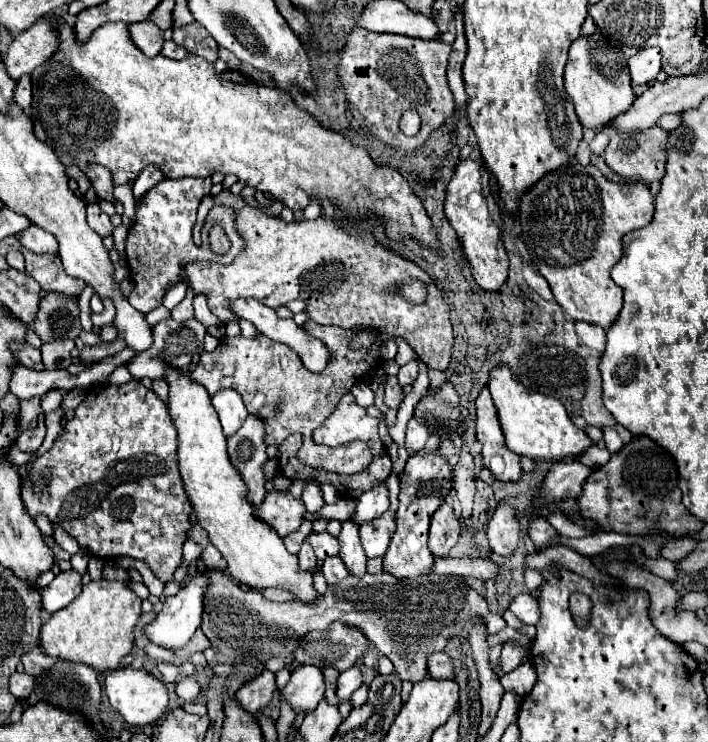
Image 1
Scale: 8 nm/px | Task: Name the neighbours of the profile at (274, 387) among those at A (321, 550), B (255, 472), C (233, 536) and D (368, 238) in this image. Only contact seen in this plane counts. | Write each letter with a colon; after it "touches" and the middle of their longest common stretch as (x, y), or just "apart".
A: apart
B: touches (265, 425)
C: touches (200, 384)
D: touches (342, 327)

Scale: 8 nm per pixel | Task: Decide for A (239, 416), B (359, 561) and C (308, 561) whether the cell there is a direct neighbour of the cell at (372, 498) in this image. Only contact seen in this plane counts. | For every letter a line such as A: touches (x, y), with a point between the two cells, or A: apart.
A: apart
B: touches (355, 521)
C: apart

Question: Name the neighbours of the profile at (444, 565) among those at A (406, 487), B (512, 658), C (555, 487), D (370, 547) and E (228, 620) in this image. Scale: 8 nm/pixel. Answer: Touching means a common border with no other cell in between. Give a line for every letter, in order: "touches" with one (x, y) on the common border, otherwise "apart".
A: touches (432, 565)
B: apart
C: apart
D: apart
E: touches (447, 575)

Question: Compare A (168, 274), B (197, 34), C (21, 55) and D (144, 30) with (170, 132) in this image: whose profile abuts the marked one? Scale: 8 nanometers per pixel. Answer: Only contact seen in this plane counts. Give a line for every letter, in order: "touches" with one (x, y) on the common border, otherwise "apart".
A: touches (186, 176)
B: touches (201, 58)
C: touches (53, 52)
D: touches (139, 47)

